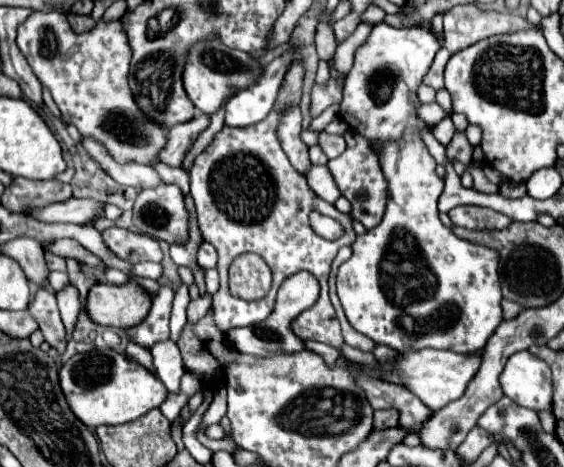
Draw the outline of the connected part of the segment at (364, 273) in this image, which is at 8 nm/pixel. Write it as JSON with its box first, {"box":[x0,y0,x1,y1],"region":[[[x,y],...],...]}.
{"box":[338,23,502,353],"region":[[[376,23],[366,39],[366,43],[362,43],[356,53],[354,53],[354,67],[352,71],[348,73],[346,77],[346,85],[344,85],[344,99],[340,103],[340,115],[344,117],[350,117],[350,119],[344,119],[352,131],[358,131],[362,133],[366,139],[372,139],[372,141],[382,141],[382,153],[380,153],[380,165],[382,165],[382,171],[386,173],[386,179],[390,181],[390,197],[388,197],[388,205],[386,205],[386,213],[384,213],[384,219],[380,225],[376,225],[374,229],[370,229],[368,233],[358,235],[358,239],[354,241],[352,245],[352,257],[340,265],[338,269],[338,297],[340,297],[340,303],[344,307],[344,313],[348,317],[348,321],[352,323],[352,327],[370,337],[374,343],[382,343],[382,345],[388,345],[396,351],[406,351],[406,349],[424,349],[424,347],[432,347],[432,349],[450,349],[450,351],[456,351],[456,353],[474,353],[478,349],[482,349],[486,345],[486,341],[490,339],[490,335],[496,331],[496,327],[502,323],[502,307],[500,307],[500,301],[502,301],[502,293],[500,293],[500,275],[498,275],[498,251],[496,249],[490,249],[490,247],[484,247],[484,245],[476,245],[476,243],[470,243],[470,241],[464,241],[460,237],[456,237],[448,227],[442,225],[442,221],[438,219],[438,197],[442,195],[444,191],[444,181],[438,177],[436,173],[436,161],[434,157],[428,153],[426,145],[422,143],[420,139],[420,129],[426,127],[418,117],[416,117],[416,109],[418,109],[418,99],[416,99],[416,89],[418,85],[422,83],[422,77],[426,75],[426,69],[430,69],[432,61],[434,61],[434,55],[436,51],[440,49],[438,41],[434,39],[434,35],[426,29],[394,29],[390,27],[388,23]]]}

